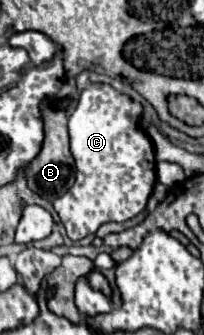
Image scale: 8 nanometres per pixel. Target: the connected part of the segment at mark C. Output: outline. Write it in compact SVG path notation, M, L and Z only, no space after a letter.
M92 83L80 93L78 107L68 121L76 181L52 203L72 241L96 233L102 223L122 223L144 211L156 185L156 163L150 137L134 121L140 111L140 103L134 103L110 85Z

